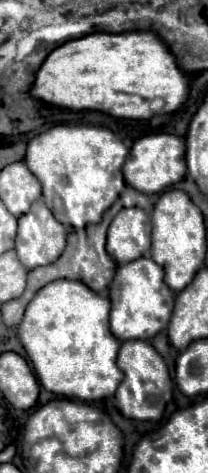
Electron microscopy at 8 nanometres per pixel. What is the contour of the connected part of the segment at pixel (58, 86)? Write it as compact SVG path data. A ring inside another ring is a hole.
M96 32L68 40L54 48L38 68L30 94L46 104L54 104L60 108L96 110L114 118L148 120L158 114L170 114L184 104L188 96L188 76L178 68L174 56L168 52L168 46L154 32Z

